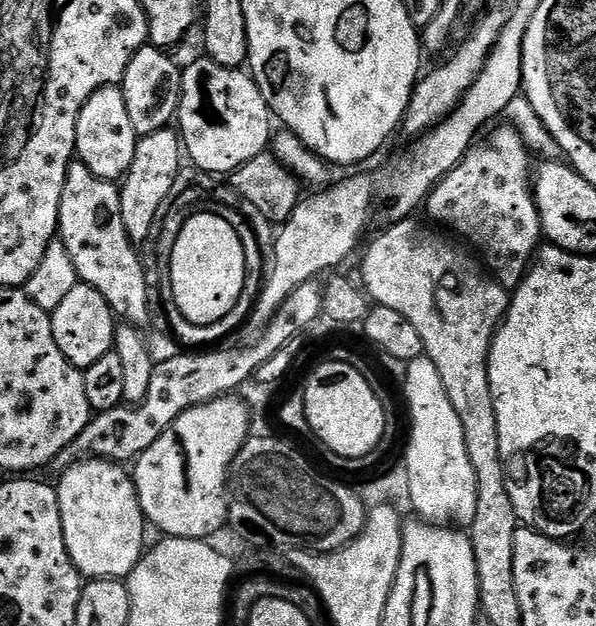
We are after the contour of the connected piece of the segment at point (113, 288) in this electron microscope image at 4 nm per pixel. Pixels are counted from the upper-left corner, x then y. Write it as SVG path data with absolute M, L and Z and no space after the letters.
M79 161L70 163L59 205L57 230L59 242L71 253L78 280L99 289L120 320L130 326L144 327L149 321L149 279L137 256L138 248L130 242L123 225L118 184L95 177L95 173Z

